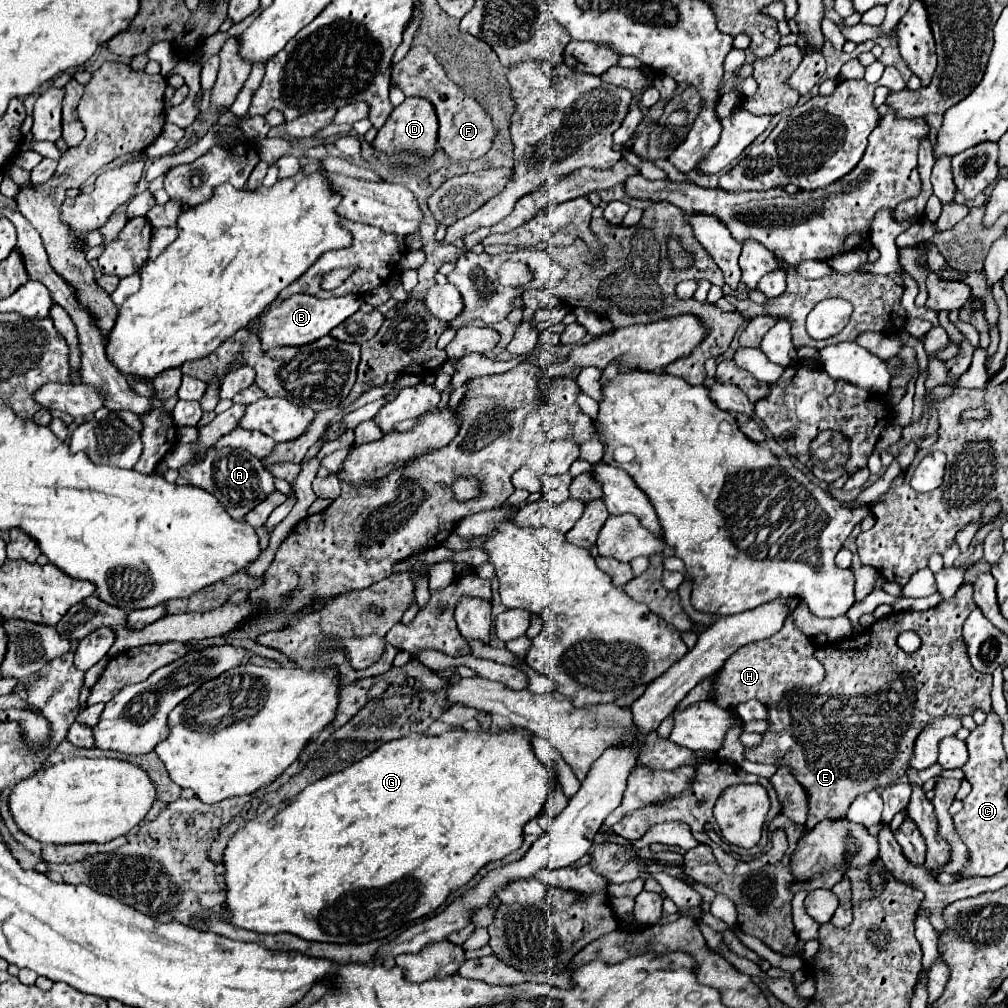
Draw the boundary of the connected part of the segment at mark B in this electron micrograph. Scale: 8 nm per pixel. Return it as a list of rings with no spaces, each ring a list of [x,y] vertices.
[[[297,294],[281,304],[271,304],[269,312],[263,318],[263,330],[261,330],[261,348],[263,352],[271,348],[283,348],[283,346],[301,346],[311,344],[313,340],[319,340],[327,336],[335,326],[339,326],[343,320],[347,320],[351,314],[355,314],[361,306],[361,300],[357,296],[341,296],[341,298],[315,298],[307,294]]]

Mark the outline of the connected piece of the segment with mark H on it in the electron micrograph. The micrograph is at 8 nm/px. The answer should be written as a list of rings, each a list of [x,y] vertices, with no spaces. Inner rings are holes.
[[[789,614],[785,626],[769,640],[759,640],[737,650],[721,668],[715,680],[715,702],[725,710],[735,710],[739,702],[757,698],[763,704],[775,704],[793,686],[815,686],[823,680],[825,670],[813,656],[815,648],[807,636],[793,626],[793,614]]]

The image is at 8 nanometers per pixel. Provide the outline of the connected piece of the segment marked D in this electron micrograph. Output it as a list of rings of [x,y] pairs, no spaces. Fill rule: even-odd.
[[[405,98],[401,106],[393,110],[387,124],[377,132],[377,138],[373,140],[373,148],[377,148],[383,154],[395,154],[395,152],[411,152],[417,156],[431,158],[437,152],[437,116],[435,108],[421,98]]]

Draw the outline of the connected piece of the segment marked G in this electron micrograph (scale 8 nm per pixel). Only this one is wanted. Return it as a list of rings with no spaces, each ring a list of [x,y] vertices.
[[[481,728],[471,730],[471,732],[449,730],[441,736],[409,734],[405,738],[385,742],[381,748],[377,748],[363,760],[347,766],[343,772],[317,780],[315,784],[307,786],[303,792],[299,792],[295,798],[287,800],[285,804],[267,808],[261,816],[247,822],[241,830],[235,832],[235,836],[227,842],[227,848],[223,854],[225,908],[229,912],[229,916],[225,916],[223,920],[239,928],[255,930],[263,934],[289,932],[311,942],[365,944],[371,940],[381,940],[389,936],[391,932],[407,926],[409,922],[423,918],[427,914],[433,914],[447,900],[449,892],[465,886],[485,864],[493,860],[501,860],[513,850],[517,850],[523,842],[523,826],[531,818],[541,814],[553,780],[555,776],[549,772],[549,768],[533,756],[533,750],[529,744],[529,732],[521,728],[501,732],[501,734],[493,734]]]

